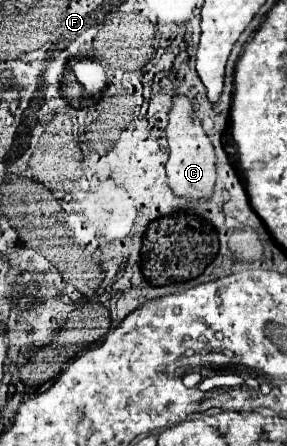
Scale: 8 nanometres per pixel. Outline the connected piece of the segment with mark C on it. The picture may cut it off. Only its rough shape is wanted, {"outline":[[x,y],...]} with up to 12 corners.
{"outline":[[173,96],[167,176],[179,196],[209,198],[215,152],[191,100]]}

